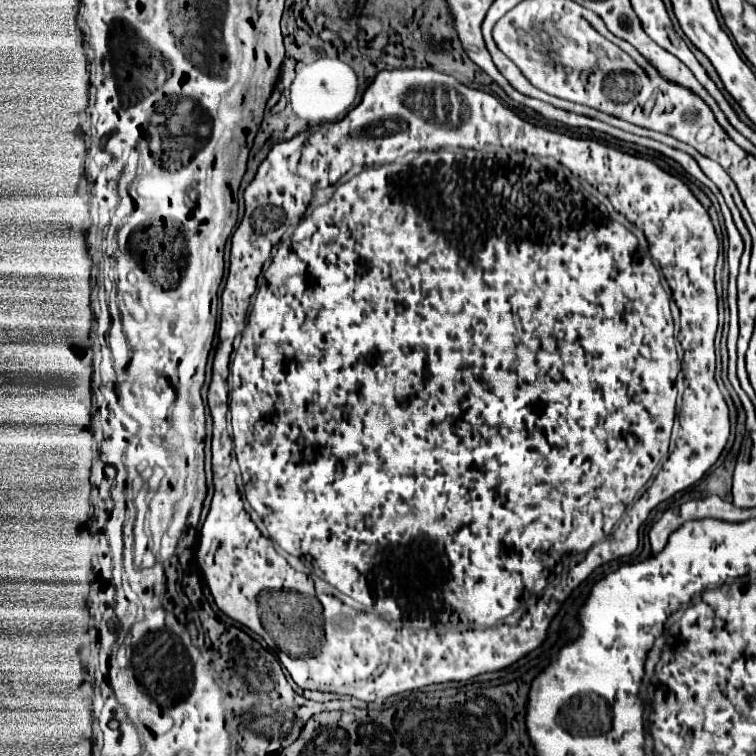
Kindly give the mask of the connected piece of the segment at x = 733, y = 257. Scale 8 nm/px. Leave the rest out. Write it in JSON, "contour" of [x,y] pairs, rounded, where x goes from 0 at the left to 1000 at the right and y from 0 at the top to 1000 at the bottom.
{"contour":[[[962,291],[959,299],[962,299],[962,312],[964,312],[964,328],[962,328],[962,347],[964,347],[964,392],[972,394],[972,389],[975,389],[972,370],[975,370],[978,344],[980,344],[980,336],[983,336],[983,315],[980,315],[978,304],[972,302],[970,291]]]}

